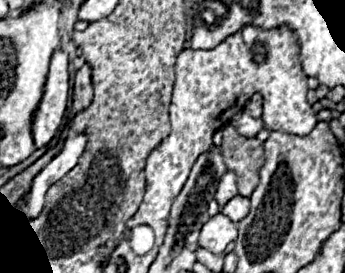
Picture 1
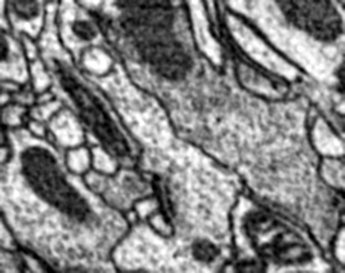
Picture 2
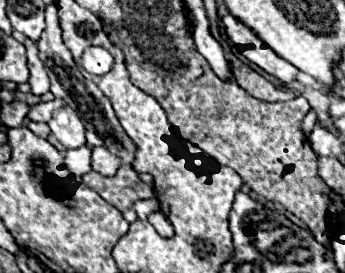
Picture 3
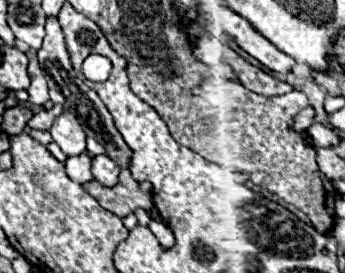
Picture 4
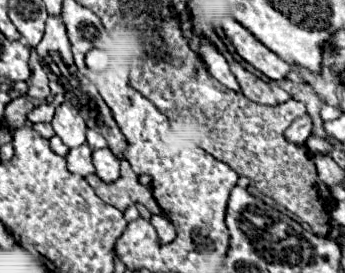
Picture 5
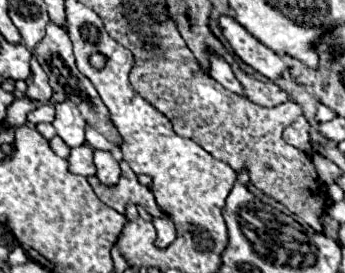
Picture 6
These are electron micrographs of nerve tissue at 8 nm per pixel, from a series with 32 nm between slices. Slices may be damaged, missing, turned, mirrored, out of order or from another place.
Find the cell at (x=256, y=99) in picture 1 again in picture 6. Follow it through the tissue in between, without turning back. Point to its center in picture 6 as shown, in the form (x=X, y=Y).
(x=166, y=233)

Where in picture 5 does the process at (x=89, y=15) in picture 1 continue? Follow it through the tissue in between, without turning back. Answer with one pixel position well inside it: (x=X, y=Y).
(x=318, y=146)

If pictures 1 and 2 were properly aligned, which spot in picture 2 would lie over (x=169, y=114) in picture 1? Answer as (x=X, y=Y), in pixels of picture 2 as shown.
(x=194, y=144)

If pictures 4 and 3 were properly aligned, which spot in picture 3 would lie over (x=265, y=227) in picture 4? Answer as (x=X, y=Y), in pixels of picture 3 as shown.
(x=265, y=234)

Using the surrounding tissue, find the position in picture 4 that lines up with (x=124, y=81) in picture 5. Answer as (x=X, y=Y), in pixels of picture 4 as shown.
(x=124, y=88)

